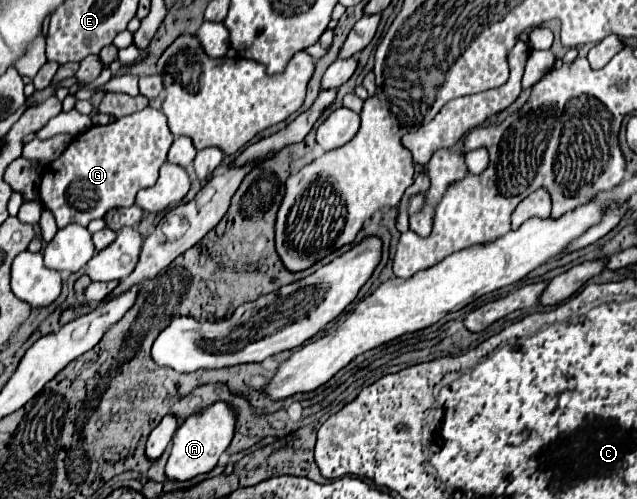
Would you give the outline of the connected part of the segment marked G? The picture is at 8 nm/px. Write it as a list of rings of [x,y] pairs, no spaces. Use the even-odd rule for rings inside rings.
[[[150,106],[120,120],[114,120],[108,126],[92,126],[90,130],[78,134],[58,160],[54,160],[44,168],[40,184],[40,200],[54,214],[58,228],[64,228],[66,224],[72,222],[88,226],[88,222],[104,218],[106,212],[112,208],[132,206],[140,188],[154,186],[158,180],[158,170],[166,162],[166,154],[172,142],[174,136],[166,124],[166,116]]]

